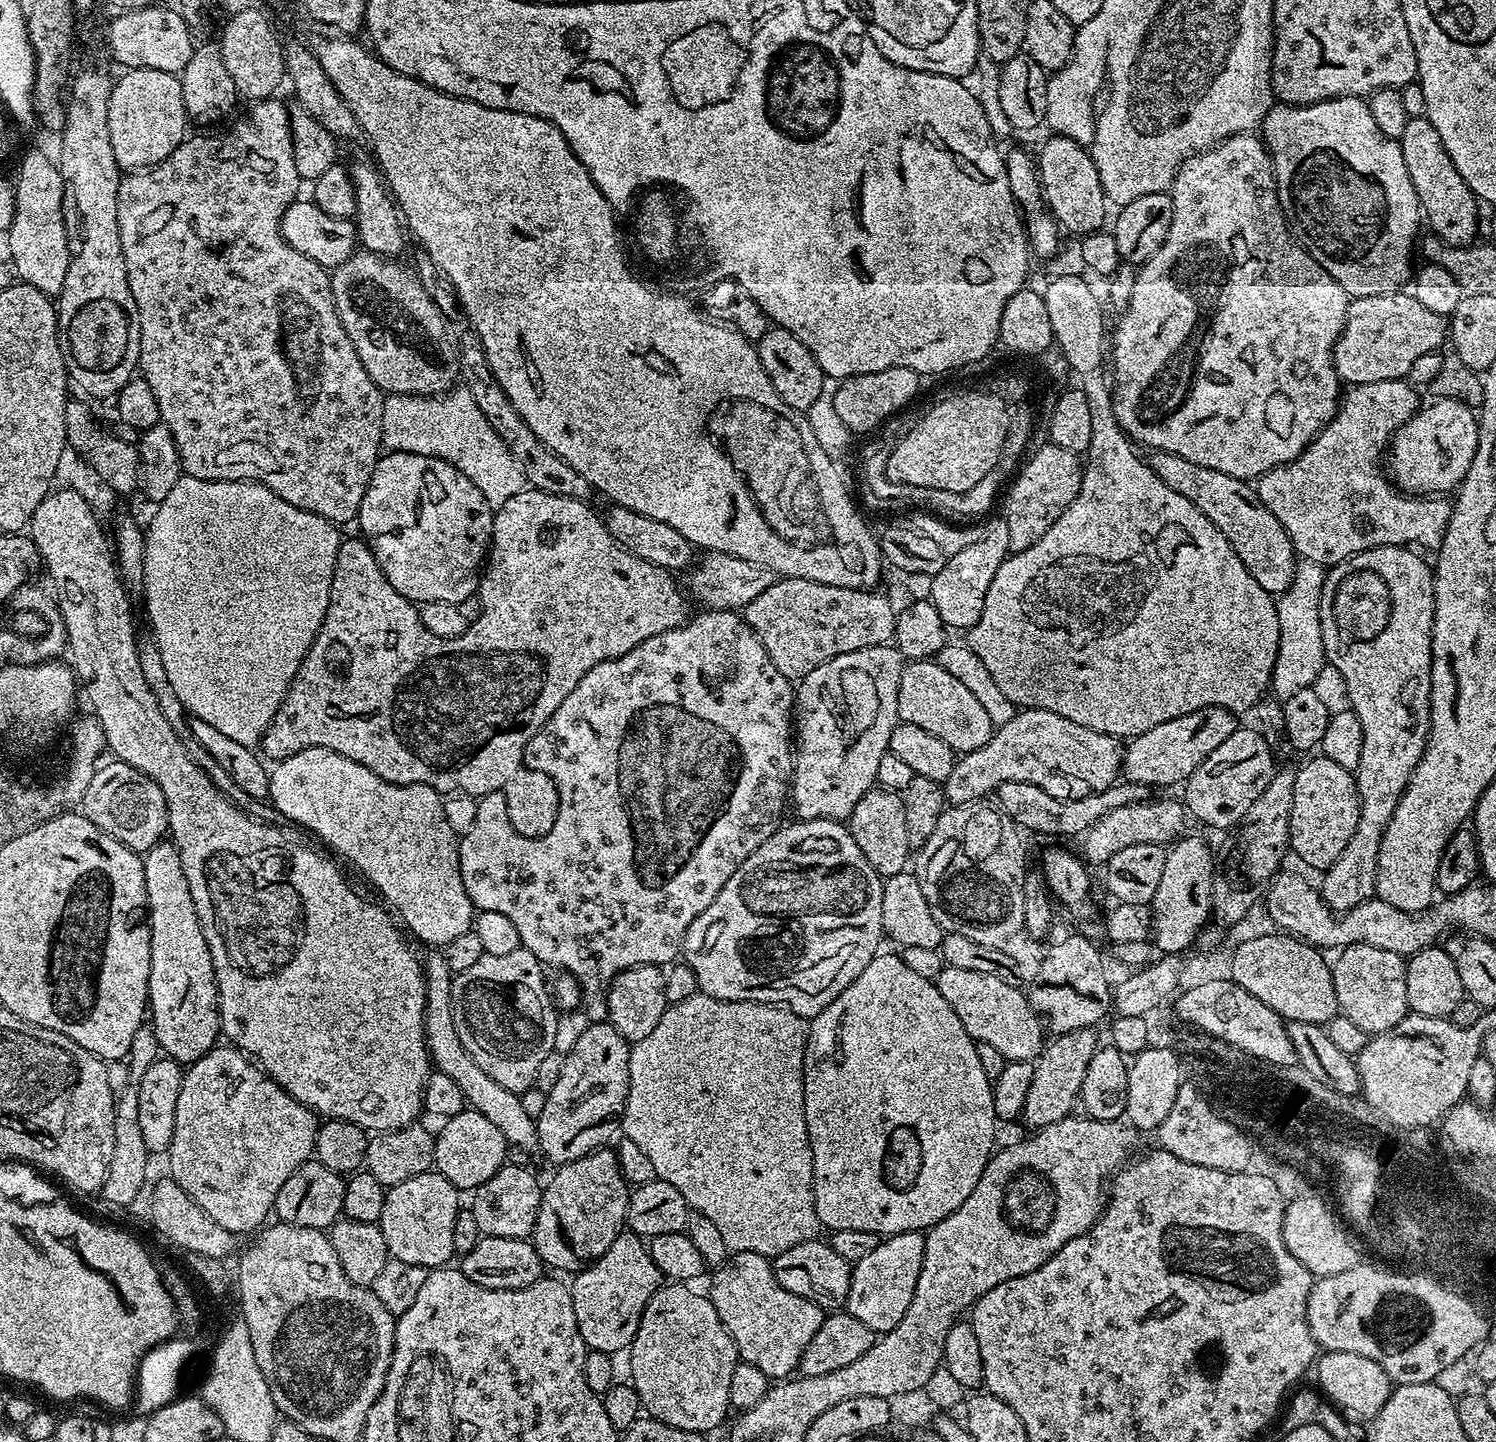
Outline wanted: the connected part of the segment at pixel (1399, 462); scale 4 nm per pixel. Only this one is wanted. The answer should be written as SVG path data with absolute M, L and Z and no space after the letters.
M1439 398L1421 407L1392 437L1390 451L1386 456L1386 468L1390 479L1399 491L1413 496L1435 497L1435 492L1448 492L1459 488L1466 478L1466 470L1470 470L1470 462L1474 462L1474 454L1478 450L1478 434L1480 425L1478 416L1473 409L1467 408L1462 402L1441 400Z

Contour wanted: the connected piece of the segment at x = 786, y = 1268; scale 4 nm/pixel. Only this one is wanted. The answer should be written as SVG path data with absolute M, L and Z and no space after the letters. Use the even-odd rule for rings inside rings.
M807 1240L771 1257L774 1278L778 1278L778 1286L790 1290L790 1294L798 1294L798 1298L806 1298L825 1310L840 1310L848 1303L852 1265L834 1254L831 1243L824 1241L823 1244L822 1240Z

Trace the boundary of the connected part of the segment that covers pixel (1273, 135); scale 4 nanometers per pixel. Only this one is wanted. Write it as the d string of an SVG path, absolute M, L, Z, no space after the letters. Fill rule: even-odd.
M1335 96L1332 100L1320 100L1316 104L1273 103L1271 110L1264 115L1262 139L1268 155L1272 157L1272 172L1276 175L1276 197L1280 200L1280 211L1283 212L1291 231L1298 237L1299 243L1316 259L1318 266L1322 266L1322 270L1326 270L1326 274L1330 274L1330 278L1334 278L1334 282L1338 282L1338 286L1342 286L1342 290L1346 290L1350 298L1385 296L1401 291L1409 283L1414 272L1412 247L1415 244L1417 247L1418 237L1421 235L1422 213L1414 182L1410 182L1406 161L1402 159L1400 142L1390 139L1386 134L1382 134L1382 130L1378 130L1374 117L1370 115L1367 99L1358 96Z

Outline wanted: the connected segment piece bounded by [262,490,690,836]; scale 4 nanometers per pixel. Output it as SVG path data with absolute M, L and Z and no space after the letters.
M535 490L524 491L524 520L500 520L500 528L492 528L492 536L500 536L500 544L490 545L486 563L482 568L478 585L482 614L478 614L478 622L469 624L468 629L458 638L438 638L430 634L430 630L426 630L420 617L419 607L402 594L398 594L394 586L390 586L386 574L382 574L382 566L378 566L374 554L368 549L367 540L341 539L338 558L334 562L334 578L330 586L330 602L326 606L326 618L310 650L304 655L304 661L298 666L296 677L288 687L288 693L284 695L283 702L278 706L270 726L264 732L263 755L269 761L275 762L290 758L290 754L298 754L307 748L325 748L366 766L366 770L370 770L388 784L425 784L441 794L465 792L466 795L472 796L471 798L479 798L491 792L503 793L504 787L512 784L508 811L511 813L514 830L523 836L550 834L558 818L560 799L550 777L524 767L524 751L530 738L538 734L538 730L551 718L554 710L562 706L566 694L570 694L570 690L574 690L574 686L582 682L584 675L595 664L603 660L613 660L634 650L634 646L646 642L646 638L654 638L654 634L662 634L666 630L676 628L690 616L689 601L681 585L680 588L676 585L677 577L671 571L644 561L620 545L609 535L601 517L592 516L588 506L582 500L570 500Z

